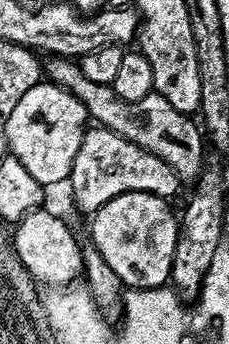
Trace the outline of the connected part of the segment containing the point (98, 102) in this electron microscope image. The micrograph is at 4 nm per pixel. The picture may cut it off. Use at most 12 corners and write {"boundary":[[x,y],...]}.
{"boundary":[[71,58],[43,64],[87,116],[173,167],[183,184],[205,168],[206,139],[159,93],[120,100]]}

